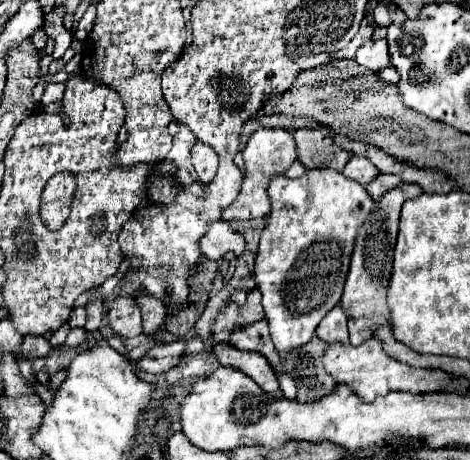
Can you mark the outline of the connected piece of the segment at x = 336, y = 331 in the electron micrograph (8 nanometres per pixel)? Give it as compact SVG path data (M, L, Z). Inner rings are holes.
M334 306L324 320L320 322L316 336L324 342L340 342L348 344L348 326L346 326L346 314L340 310L340 306Z

